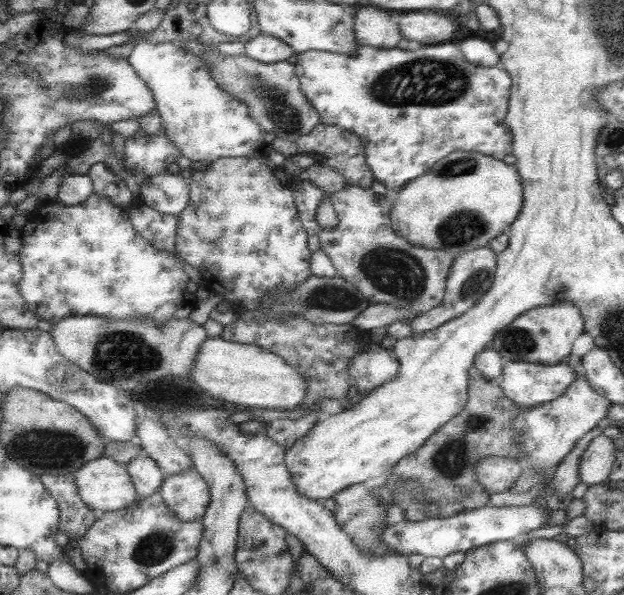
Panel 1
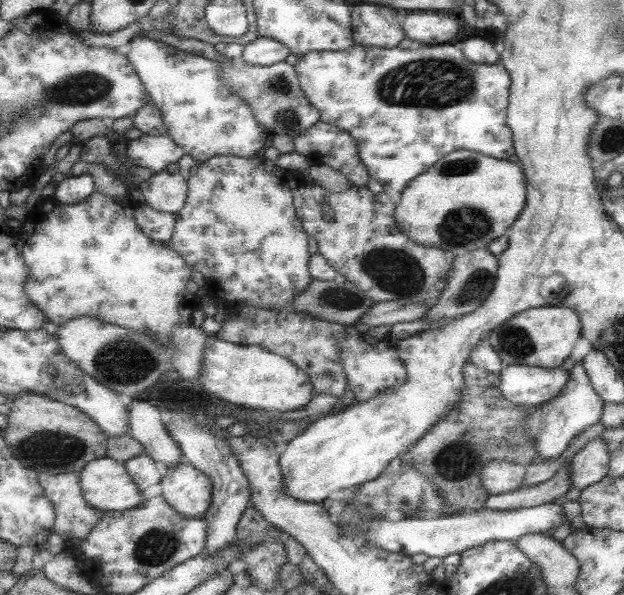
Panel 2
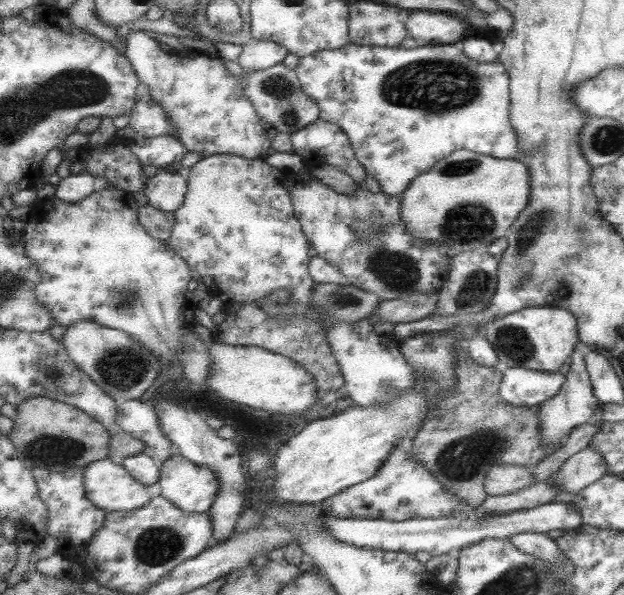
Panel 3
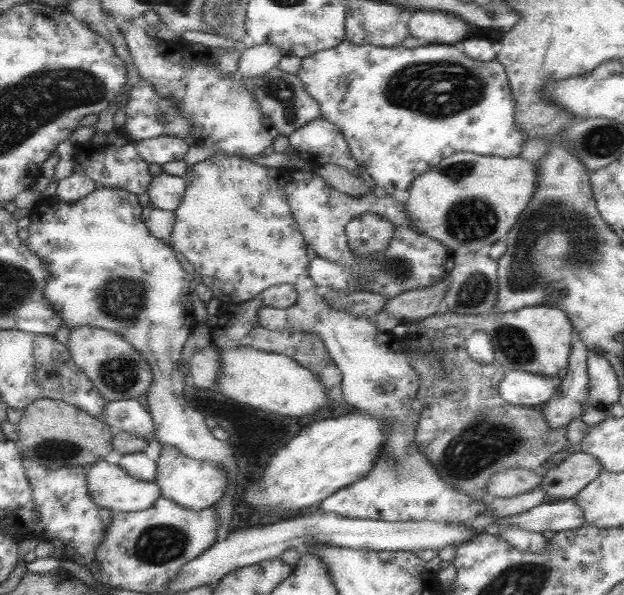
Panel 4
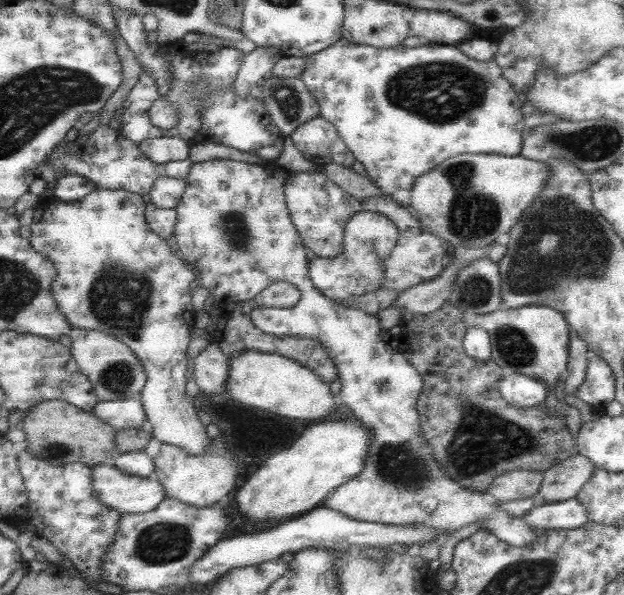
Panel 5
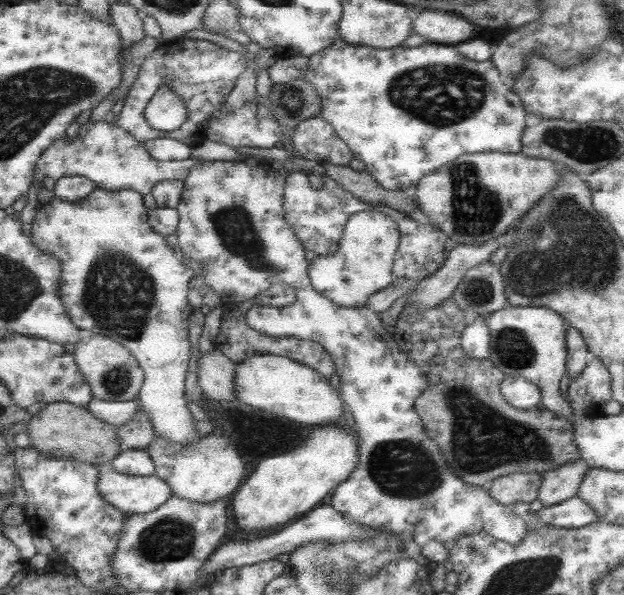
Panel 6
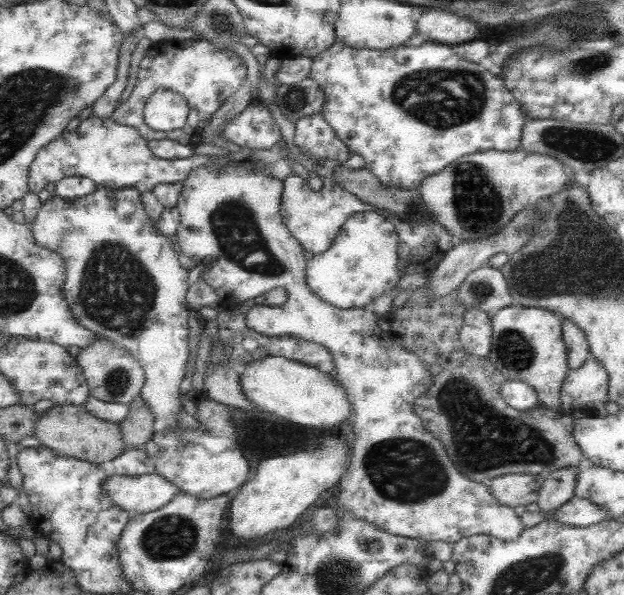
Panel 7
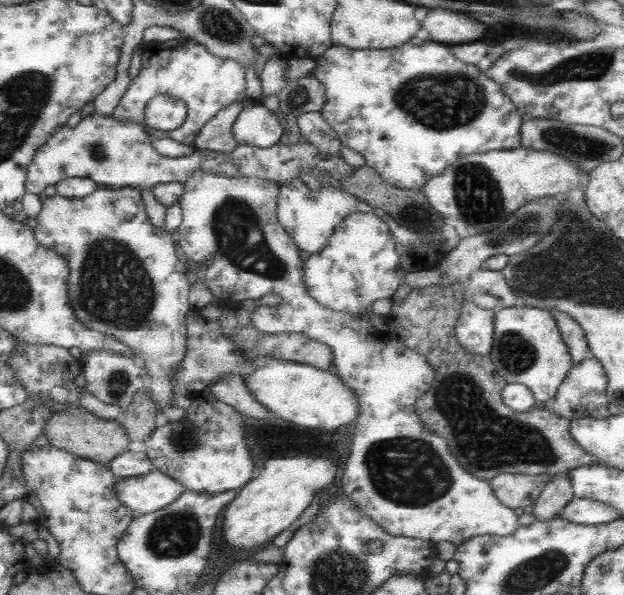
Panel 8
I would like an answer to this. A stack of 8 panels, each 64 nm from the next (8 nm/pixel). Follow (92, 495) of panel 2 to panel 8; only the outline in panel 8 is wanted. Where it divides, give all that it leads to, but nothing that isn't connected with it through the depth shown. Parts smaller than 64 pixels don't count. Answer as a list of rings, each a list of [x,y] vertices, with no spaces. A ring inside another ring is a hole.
[[[157,470],[131,478],[118,478],[113,484],[115,497],[133,517],[155,512],[177,500],[183,485]]]

